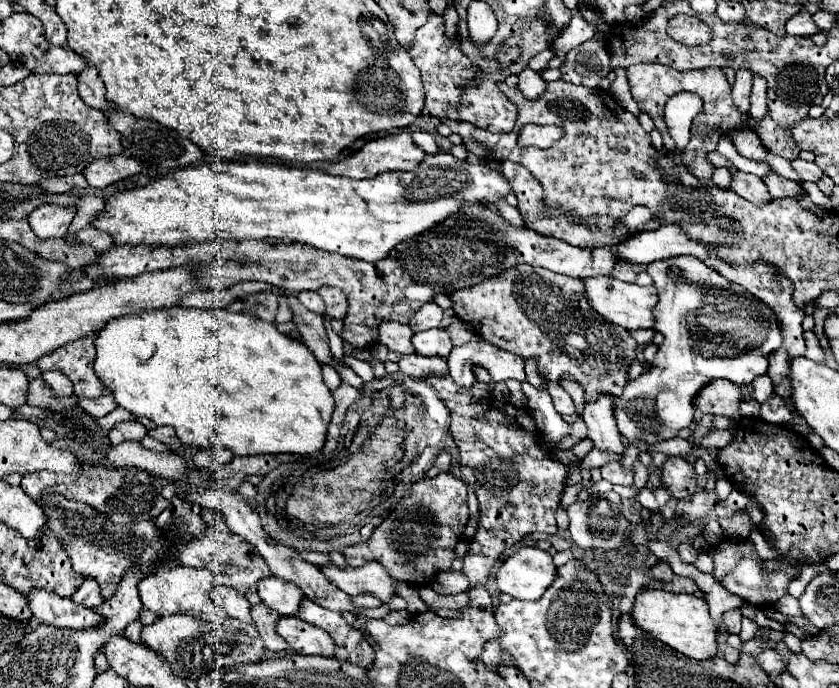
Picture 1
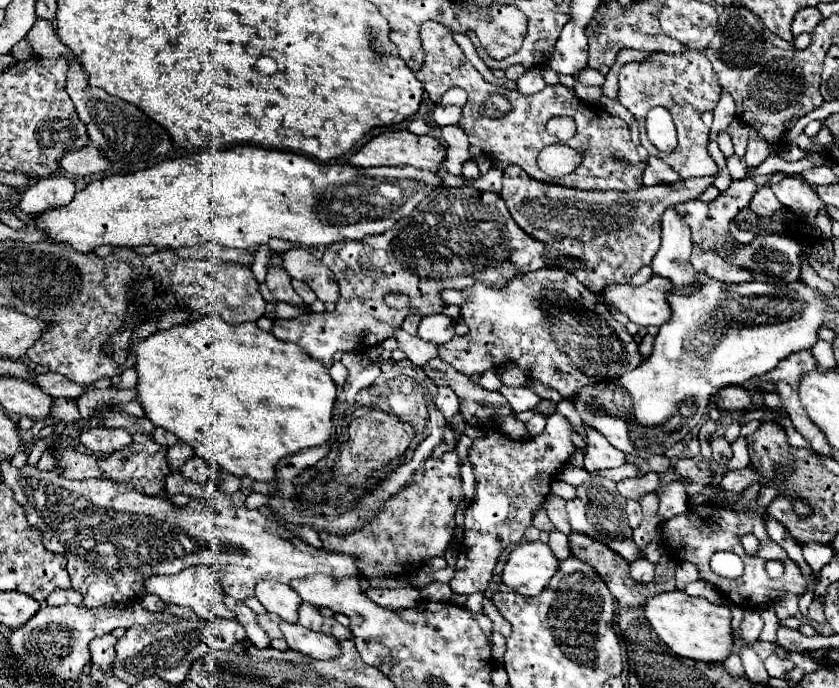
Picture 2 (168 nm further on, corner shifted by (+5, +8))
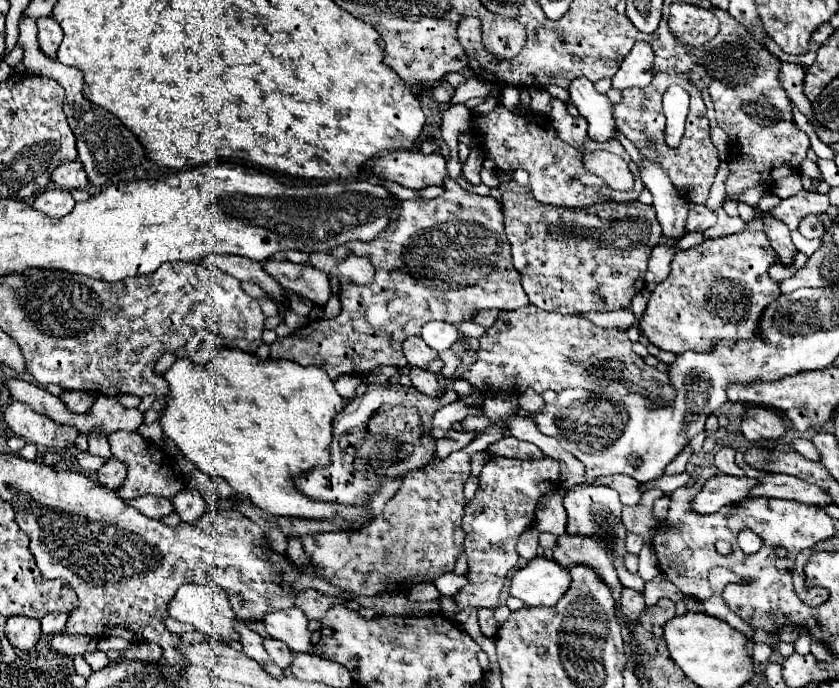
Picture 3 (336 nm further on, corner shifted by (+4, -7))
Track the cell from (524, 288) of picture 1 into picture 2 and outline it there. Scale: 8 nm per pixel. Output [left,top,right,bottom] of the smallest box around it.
[438,267,642,399]

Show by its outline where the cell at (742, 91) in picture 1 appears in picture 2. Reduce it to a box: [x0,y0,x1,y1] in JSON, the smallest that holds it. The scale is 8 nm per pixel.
[716,131,734,157]

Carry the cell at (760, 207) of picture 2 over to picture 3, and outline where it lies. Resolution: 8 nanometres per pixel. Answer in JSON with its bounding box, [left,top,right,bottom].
[763,214,797,266]

